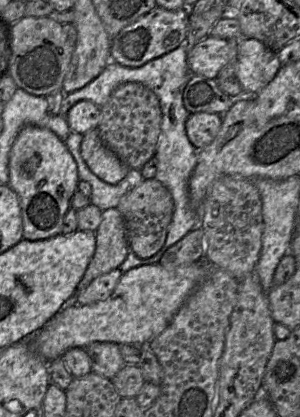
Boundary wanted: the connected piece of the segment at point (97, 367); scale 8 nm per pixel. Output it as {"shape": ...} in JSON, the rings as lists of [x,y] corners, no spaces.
{"shape":[[[93,342],[83,349],[85,349],[90,357],[92,372],[110,380],[125,365],[120,352],[120,346],[116,343]]]}

